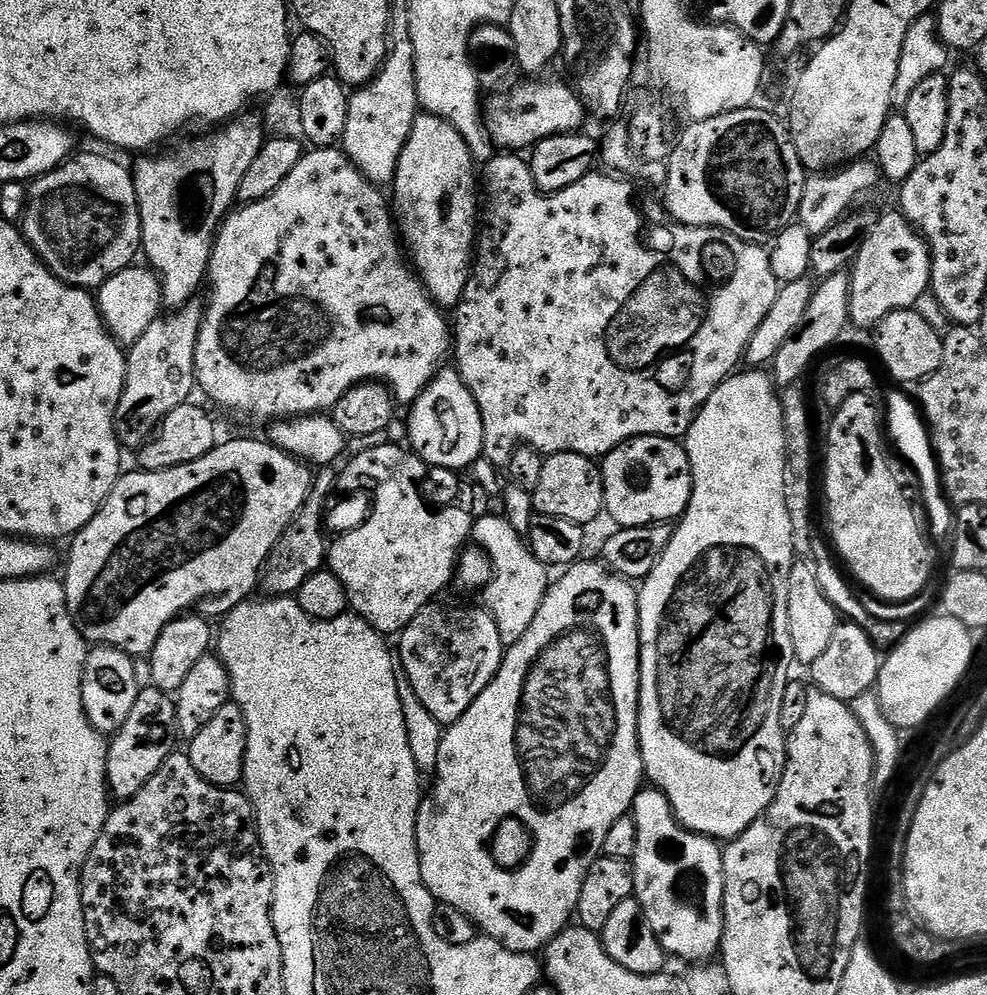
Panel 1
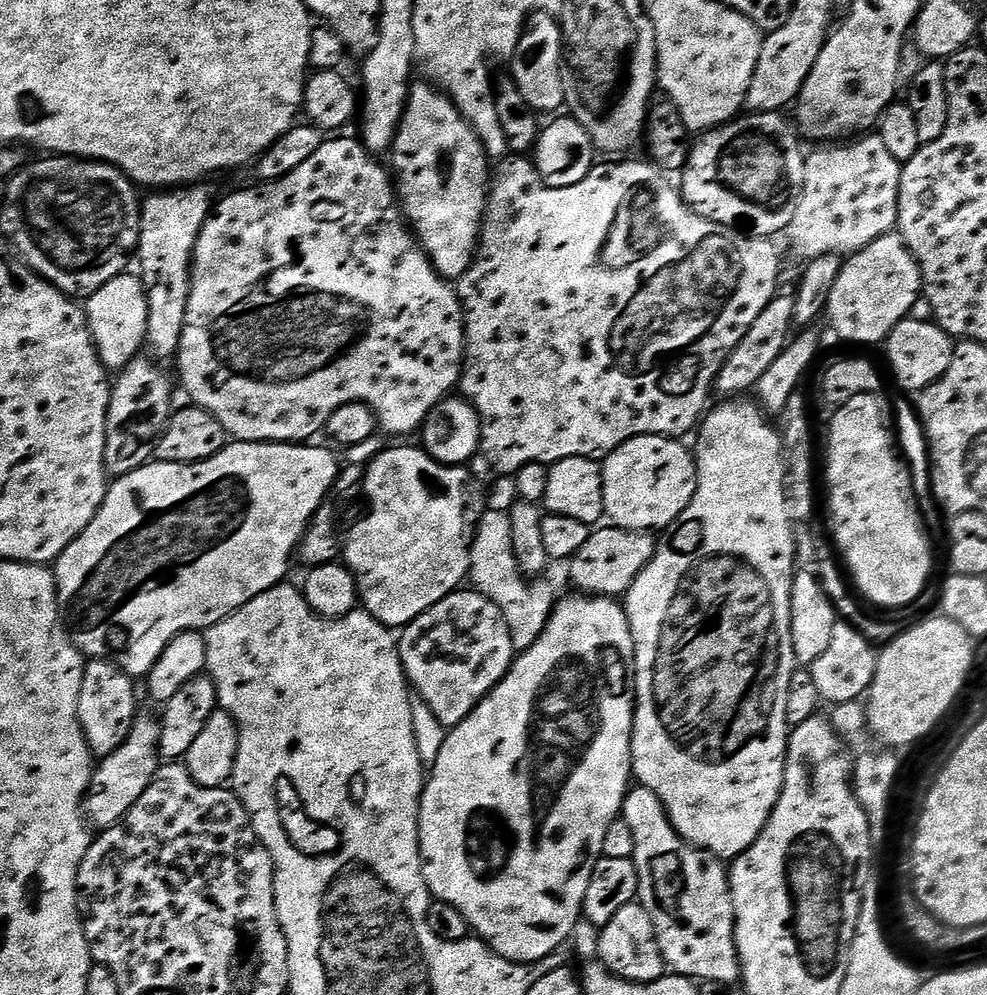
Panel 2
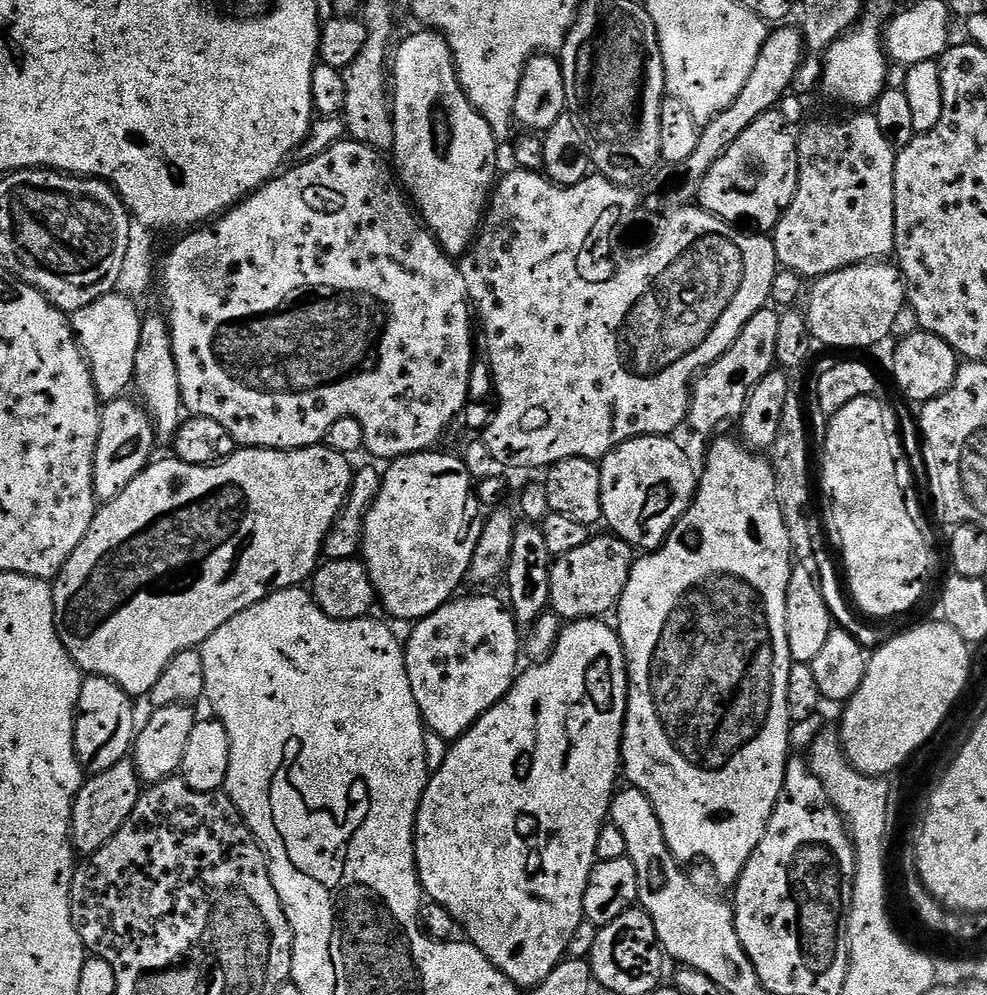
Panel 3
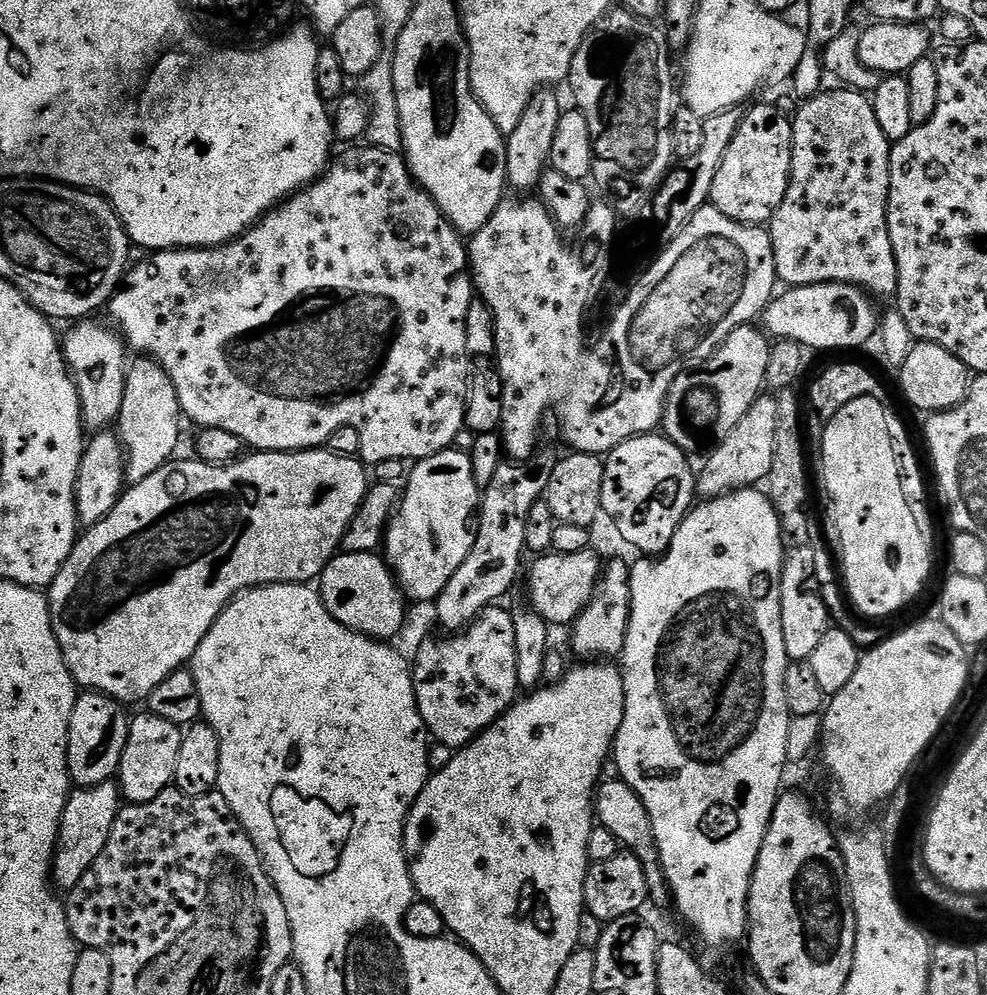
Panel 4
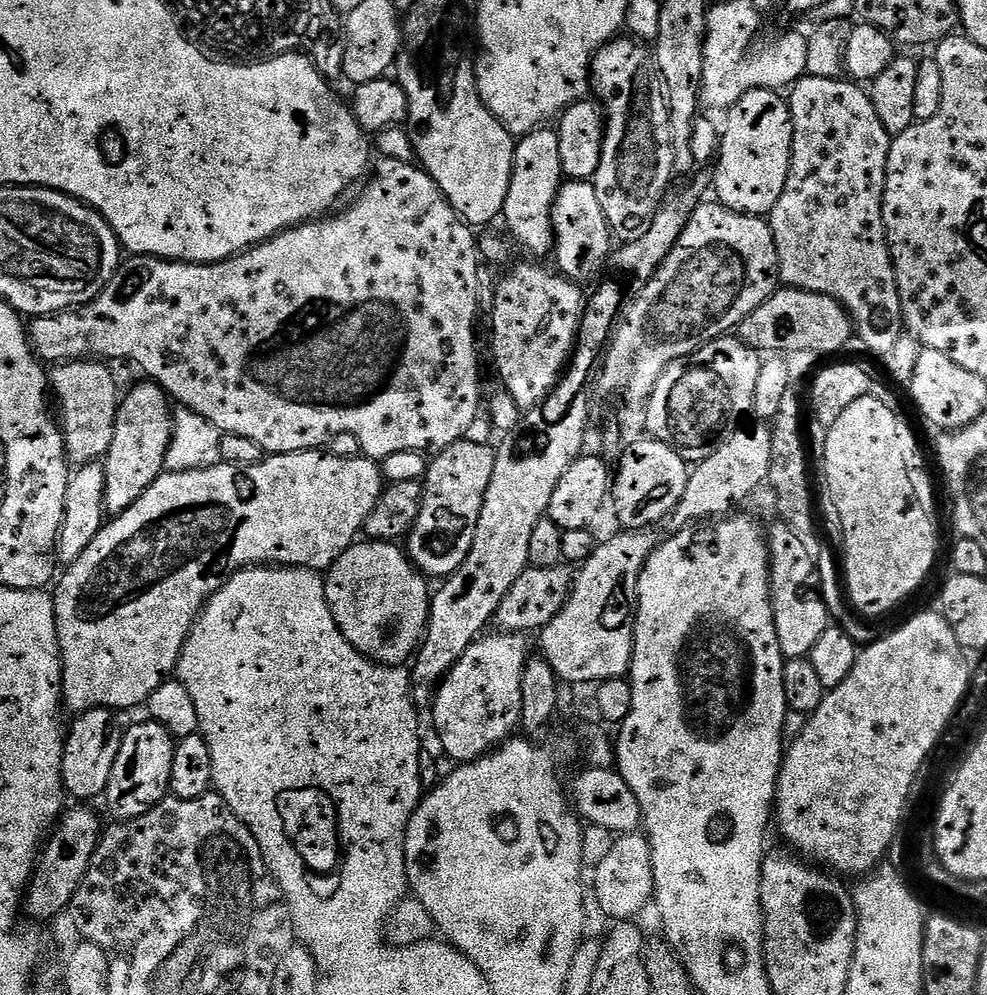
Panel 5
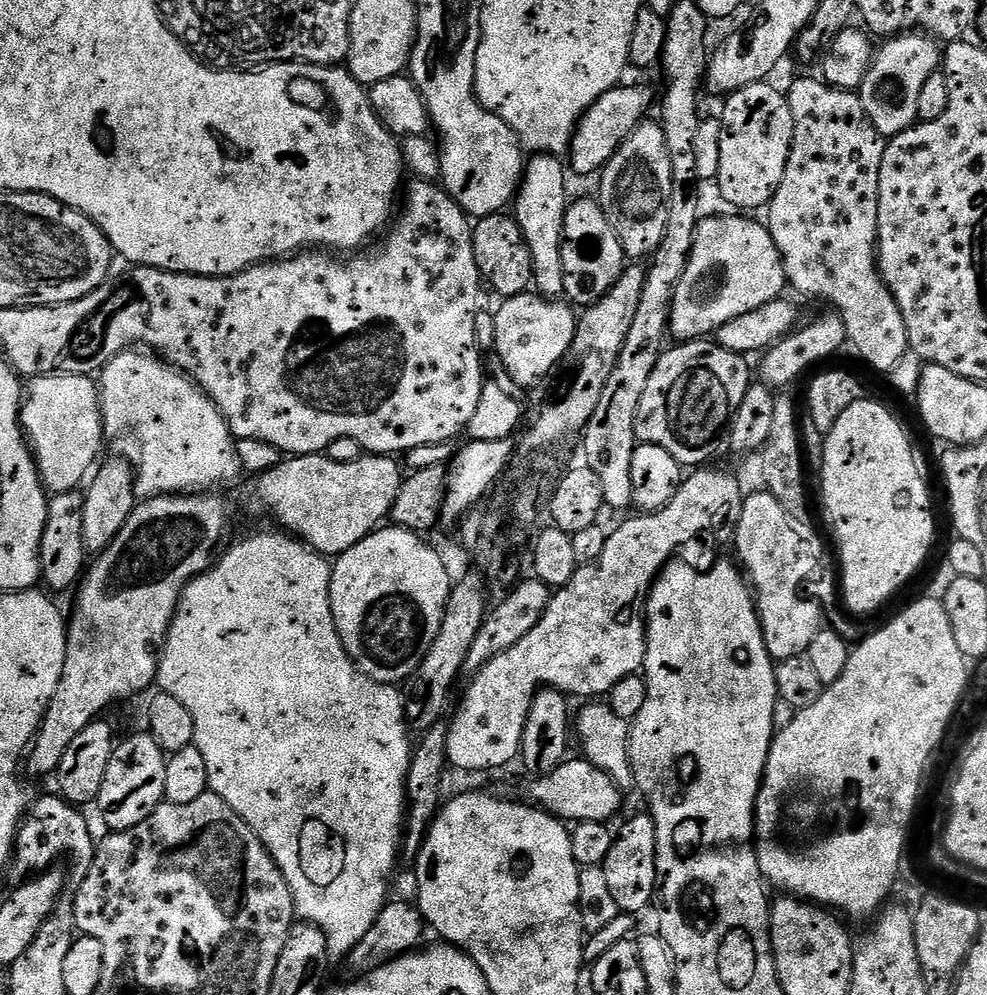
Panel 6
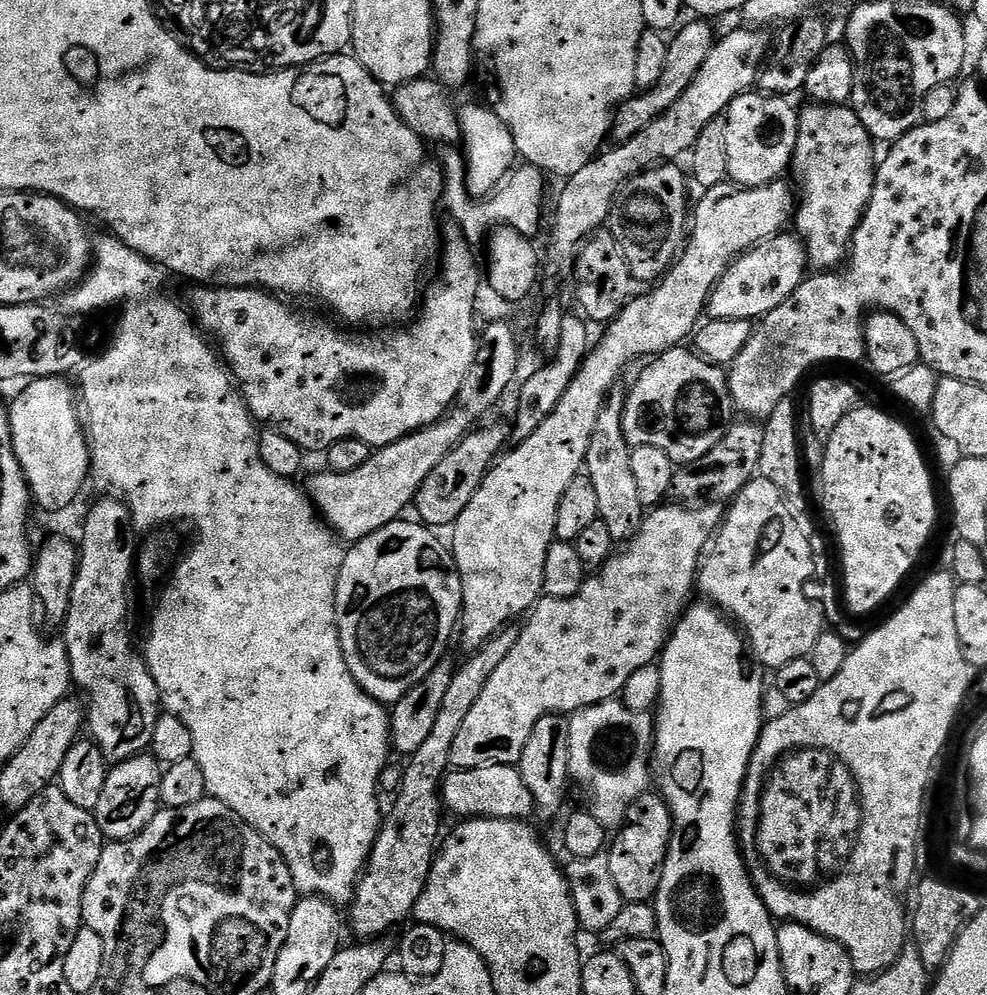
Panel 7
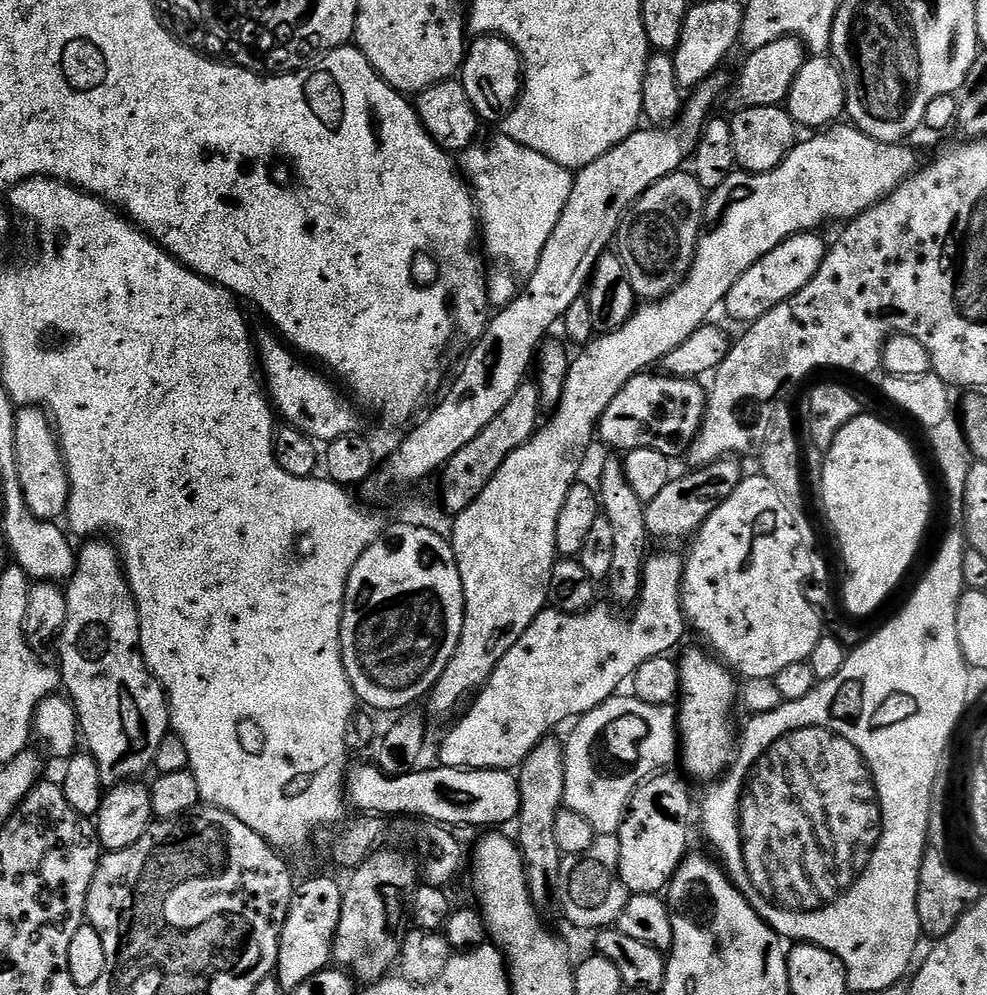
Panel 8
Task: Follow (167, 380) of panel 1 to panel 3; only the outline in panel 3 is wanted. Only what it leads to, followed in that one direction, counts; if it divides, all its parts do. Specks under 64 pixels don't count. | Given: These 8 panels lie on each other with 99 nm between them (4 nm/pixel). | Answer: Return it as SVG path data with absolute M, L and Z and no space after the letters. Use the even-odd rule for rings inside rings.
M128 399L107 401L100 414L100 437L94 458L94 490L104 502L122 494L153 459L152 447L156 444L158 429L144 404L135 404Z

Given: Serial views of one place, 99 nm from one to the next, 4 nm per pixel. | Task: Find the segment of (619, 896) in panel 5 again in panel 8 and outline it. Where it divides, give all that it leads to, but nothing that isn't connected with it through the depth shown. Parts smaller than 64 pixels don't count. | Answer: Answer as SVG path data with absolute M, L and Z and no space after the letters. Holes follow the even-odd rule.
M672 770L661 771L643 780L629 798L618 833L621 844L618 870L621 882L631 895L654 896L663 893L673 874L680 869L680 863L689 855L688 823L694 820L694 804L692 808L689 781L680 776L675 776Z

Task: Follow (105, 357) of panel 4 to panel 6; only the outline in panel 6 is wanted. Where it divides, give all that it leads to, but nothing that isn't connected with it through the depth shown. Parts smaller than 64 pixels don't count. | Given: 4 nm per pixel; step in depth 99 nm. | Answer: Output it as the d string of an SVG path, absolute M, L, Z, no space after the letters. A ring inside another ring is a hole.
M57 374L31 377L29 384L32 385L29 388L27 385L26 395L22 400L20 423L35 455L36 467L40 469L40 477L44 481L45 489L52 494L79 489L97 467L101 459L100 447L106 443L104 413L100 411L100 389L97 381L92 376Z

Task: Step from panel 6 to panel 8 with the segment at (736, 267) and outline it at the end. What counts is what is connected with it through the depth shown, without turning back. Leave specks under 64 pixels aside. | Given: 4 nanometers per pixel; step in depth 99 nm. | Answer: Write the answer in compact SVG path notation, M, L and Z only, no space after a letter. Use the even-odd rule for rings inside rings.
M815 231L800 232L789 240L782 241L774 246L774 250L770 250L770 254L758 258L758 262L754 262L754 266L750 266L750 270L746 270L746 274L742 274L742 278L738 278L734 286L730 286L730 294L722 305L723 311L728 311L730 319L741 320L741 325L744 326L762 318L762 314L774 310L774 306L798 294L798 290L802 290L802 286L806 286L806 282L810 282L810 278L818 274L825 251L826 243Z

